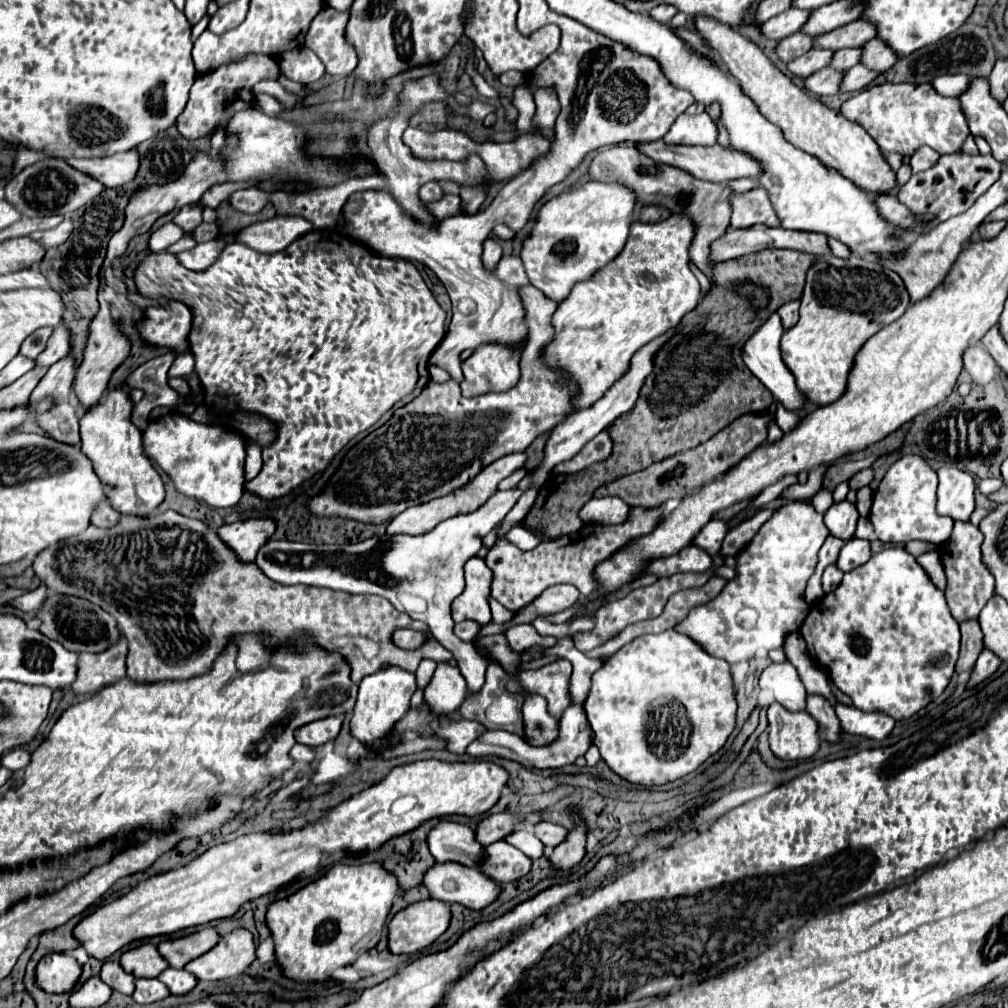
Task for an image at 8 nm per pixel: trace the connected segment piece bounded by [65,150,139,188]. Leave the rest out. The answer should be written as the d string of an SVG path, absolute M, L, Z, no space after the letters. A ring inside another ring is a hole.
M129 150L125 154L113 154L109 158L67 158L69 166L97 178L107 188L117 188L131 182L139 168L137 150Z

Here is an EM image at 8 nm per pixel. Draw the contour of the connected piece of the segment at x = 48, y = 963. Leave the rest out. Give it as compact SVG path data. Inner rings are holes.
M47 954L35 968L35 982L49 994L69 992L81 976L81 968L75 958L65 954Z

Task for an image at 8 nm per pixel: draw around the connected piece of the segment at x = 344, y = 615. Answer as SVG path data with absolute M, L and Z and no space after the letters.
M105 500L97 504L97 510L93 510L91 522L95 526L89 526L83 534L67 538L65 542L59 542L57 548L47 548L37 554L33 560L33 570L47 588L55 590L57 594L85 598L107 610L119 622L123 636L129 640L127 676L135 682L153 684L161 680L185 680L207 674L217 654L221 654L227 644L231 644L233 638L241 634L257 634L267 650L277 650L293 642L301 642L307 634L309 642L321 646L327 652L337 652L347 658L355 684L359 684L361 678L377 672L383 662L415 672L419 662L425 658L435 662L451 660L449 650L445 650L437 640L427 640L413 652L397 648L391 642L393 630L413 628L419 632L427 632L427 626L423 622L411 620L407 614L397 612L389 600L379 596L335 592L331 588L277 584L269 580L255 564L239 562L209 526L199 520L185 518L173 510L167 510L165 514L155 512L149 518L121 518L121 514L115 512Z

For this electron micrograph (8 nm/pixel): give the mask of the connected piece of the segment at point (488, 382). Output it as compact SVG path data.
M483 344L479 346L463 364L463 380L461 394L465 398L489 394L489 392L505 392L519 382L521 354L517 350Z

